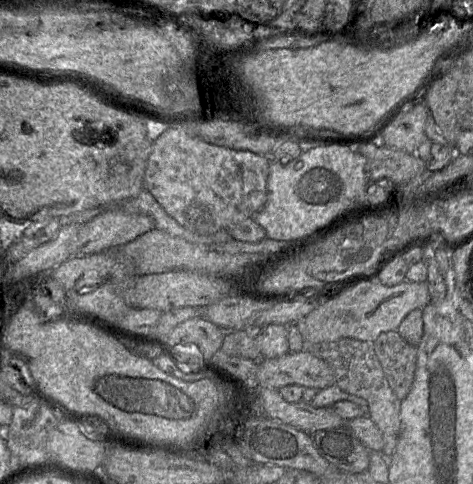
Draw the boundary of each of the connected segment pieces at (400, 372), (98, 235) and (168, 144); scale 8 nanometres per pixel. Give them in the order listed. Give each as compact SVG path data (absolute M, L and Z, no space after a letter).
M397 331L381 333L373 342L389 386L402 401L414 381L417 346L409 344Z
M117 209L105 210L79 227L77 255L117 250L153 228L153 219L145 214L125 213Z
M167 128L153 143L144 175L144 188L168 215L193 234L211 235L260 211L267 200L270 157L233 150L190 136L183 128Z

